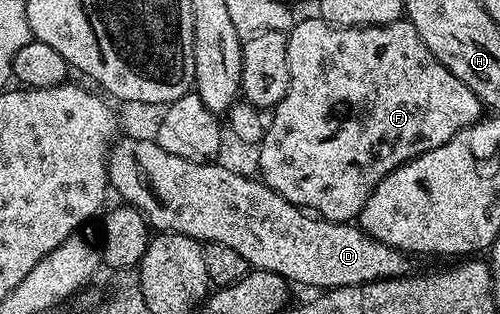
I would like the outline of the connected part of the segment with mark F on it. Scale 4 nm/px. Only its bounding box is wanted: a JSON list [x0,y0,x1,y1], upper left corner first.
[258,16,482,223]

